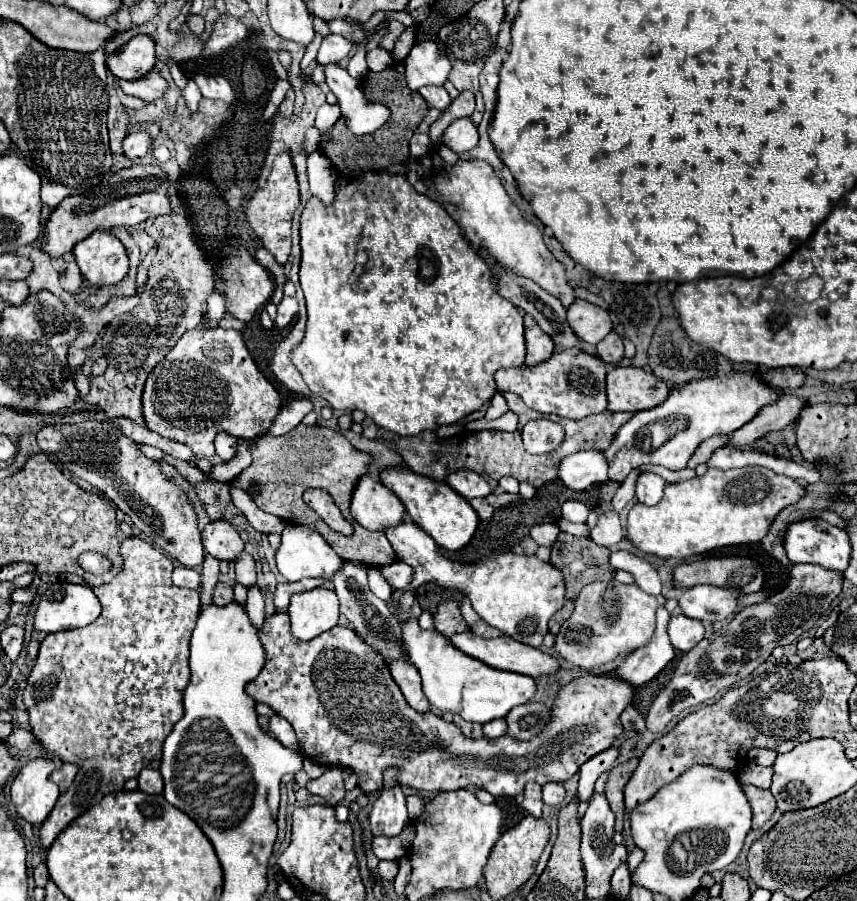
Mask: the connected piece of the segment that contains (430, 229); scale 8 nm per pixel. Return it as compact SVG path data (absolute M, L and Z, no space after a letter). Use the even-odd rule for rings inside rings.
M367 172L363 178L353 180L349 186L337 190L337 198L331 206L325 206L319 198L311 198L301 212L301 288L307 302L307 330L301 340L291 350L291 362L301 372L311 394L321 396L329 402L333 410L361 410L377 426L391 430L399 436L415 436L423 430L435 430L435 426L455 424L467 414L479 410L485 402L493 398L495 372L505 366L525 364L525 338L523 338L523 316L517 308L501 298L491 282L491 270L481 256L465 242L459 226L449 218L449 214L433 200L417 194L413 186L403 176L391 176L387 172Z

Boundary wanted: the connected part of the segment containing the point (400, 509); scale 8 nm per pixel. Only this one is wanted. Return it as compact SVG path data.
M363 476L353 492L351 514L363 528L377 532L393 528L407 518L403 502L389 488L369 476Z

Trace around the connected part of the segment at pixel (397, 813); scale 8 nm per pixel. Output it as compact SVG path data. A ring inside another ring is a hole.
M395 768L385 770L385 788L381 790L369 814L373 836L387 836L387 838L399 836L405 824L409 822L407 808L405 808L405 796L399 788L397 774L399 772Z

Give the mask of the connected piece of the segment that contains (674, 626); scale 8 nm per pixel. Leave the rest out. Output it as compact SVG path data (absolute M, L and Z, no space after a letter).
M675 614L671 616L669 620L669 626L667 626L667 632L669 632L669 638L671 638L671 644L679 650L679 652L687 652L691 650L699 640L703 640L703 624L693 620L693 618L685 618L683 614Z

